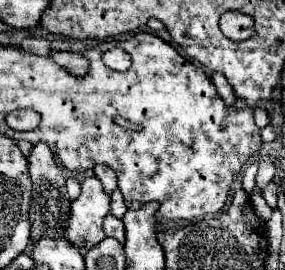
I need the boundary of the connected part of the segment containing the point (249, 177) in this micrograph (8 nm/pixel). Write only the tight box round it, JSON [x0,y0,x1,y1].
[242,163,258,194]

